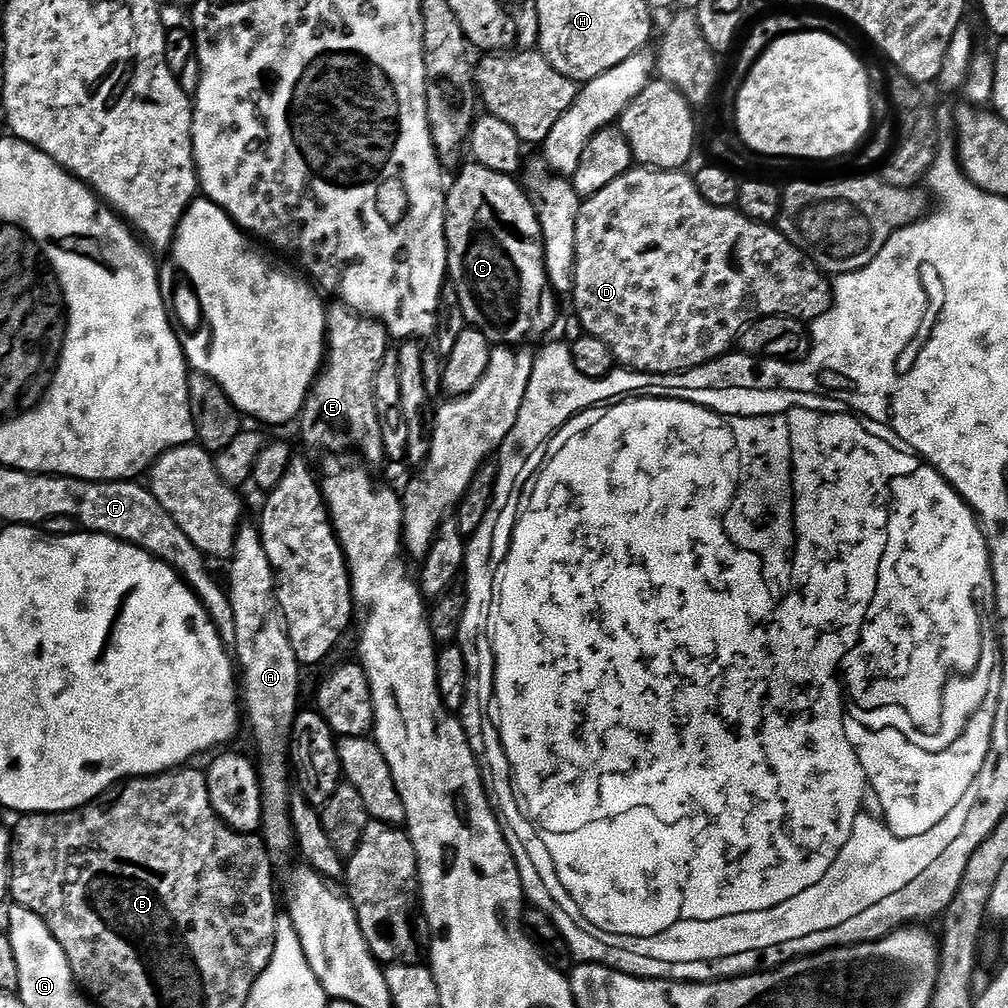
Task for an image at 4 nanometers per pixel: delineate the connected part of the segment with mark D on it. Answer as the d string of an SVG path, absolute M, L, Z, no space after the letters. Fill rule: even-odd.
M633 166L628 169L626 174L614 178L614 182L610 182L610 186L606 186L606 190L598 190L598 194L587 197L580 205L578 226L576 227L576 273L574 274L574 282L576 285L573 286L570 293L571 299L576 299L576 316L580 319L581 326L584 327L581 329L583 329L587 335L602 338L602 342L606 342L606 346L610 346L610 350L616 356L617 365L623 366L625 369L633 372L649 372L651 376L674 376L677 372L689 372L692 368L709 364L712 360L717 360L719 356L729 355L729 353L733 351L734 345L739 341L741 332L743 332L749 324L753 324L755 320L760 320L764 316L789 316L795 320L805 322L817 320L822 314L826 314L826 310L830 310L830 306L832 305L832 286L827 279L825 281L824 279L826 279L826 276L821 268L800 248L795 248L775 227L754 222L750 218L743 216L736 208L710 206L710 202L706 202L706 198L702 198L702 194L698 194L698 186L696 185L695 179L684 170L663 172L661 168Z

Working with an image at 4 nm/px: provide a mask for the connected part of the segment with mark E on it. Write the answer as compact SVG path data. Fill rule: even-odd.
M339 302L333 304L333 308L331 305L327 309L328 335L324 367L320 369L320 374L306 398L304 409L298 417L300 440L312 452L348 452L353 448L354 451L360 452L365 465L385 463L382 426L378 422L378 410L374 398L374 378L378 378L378 366L382 366L382 358L386 358L386 354L390 351L390 337L384 325L379 324L377 320L360 316Z

